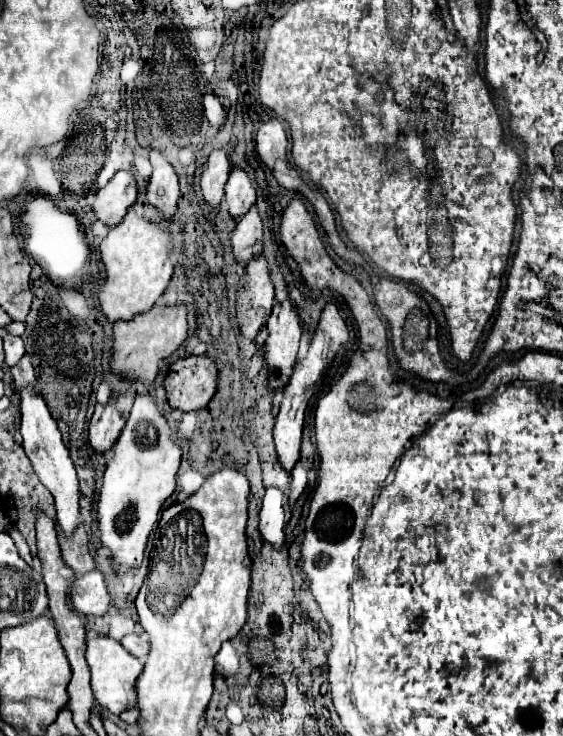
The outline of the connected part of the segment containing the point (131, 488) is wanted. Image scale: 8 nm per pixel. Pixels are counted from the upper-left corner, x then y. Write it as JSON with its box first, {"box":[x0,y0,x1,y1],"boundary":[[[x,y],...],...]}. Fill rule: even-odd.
{"box":[98,394,182,568],"boundary":[[[138,394],[128,422],[116,440],[110,462],[104,472],[104,484],[98,498],[98,528],[102,546],[110,548],[114,568],[138,568],[150,532],[160,520],[164,502],[176,488],[176,472],[182,458],[182,446],[166,416],[156,408],[150,394]]]}

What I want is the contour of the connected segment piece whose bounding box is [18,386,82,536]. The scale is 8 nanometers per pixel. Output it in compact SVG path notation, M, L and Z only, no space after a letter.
M28 386L28 388L18 390L18 396L20 396L20 412L22 412L22 424L20 424L20 434L24 438L22 446L26 450L26 456L32 462L32 468L38 474L40 482L50 490L50 494L56 500L56 518L58 518L58 526L60 526L62 534L70 536L82 524L82 518L80 518L80 486L78 486L74 462L72 462L64 442L62 442L58 424L52 418L50 410L48 410L46 402L42 400L42 396L38 394L38 390L34 386Z

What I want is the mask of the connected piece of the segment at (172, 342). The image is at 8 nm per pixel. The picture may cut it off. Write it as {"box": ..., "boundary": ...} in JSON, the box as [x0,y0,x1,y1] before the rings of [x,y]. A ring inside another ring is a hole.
{"box":[112,304,188,382],"boundary":[[[172,304],[172,306],[154,306],[144,314],[136,314],[132,320],[114,322],[114,358],[112,368],[130,378],[138,378],[142,382],[152,382],[158,374],[160,360],[172,356],[180,344],[188,338],[188,304]]]}

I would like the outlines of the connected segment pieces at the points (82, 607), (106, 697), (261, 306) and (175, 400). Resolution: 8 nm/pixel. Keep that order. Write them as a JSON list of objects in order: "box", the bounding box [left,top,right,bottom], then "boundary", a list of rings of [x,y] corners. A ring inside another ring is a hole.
[{"box":[70,570,112,616],"boundary":[[[100,570],[88,572],[76,578],[70,588],[72,606],[84,616],[104,616],[112,606],[112,594],[108,592],[104,574]]]},{"box":[86,636,144,714],"boundary":[[[98,636],[96,640],[88,640],[86,660],[92,672],[92,690],[100,706],[108,708],[112,714],[122,714],[124,710],[136,706],[136,680],[144,670],[144,664],[128,654],[120,642],[114,638]]]},{"box":[238,254,274,340],"boundary":[[[264,254],[254,256],[248,264],[246,264],[246,282],[242,282],[242,288],[246,288],[246,292],[242,292],[240,296],[240,306],[238,306],[238,326],[242,336],[256,340],[260,328],[266,326],[272,306],[274,306],[274,284],[270,278],[270,264],[266,260]]]},{"box":[166,356,218,412],"boundary":[[[186,356],[170,366],[166,394],[172,408],[190,412],[204,408],[218,390],[218,366],[210,356]]]}]

